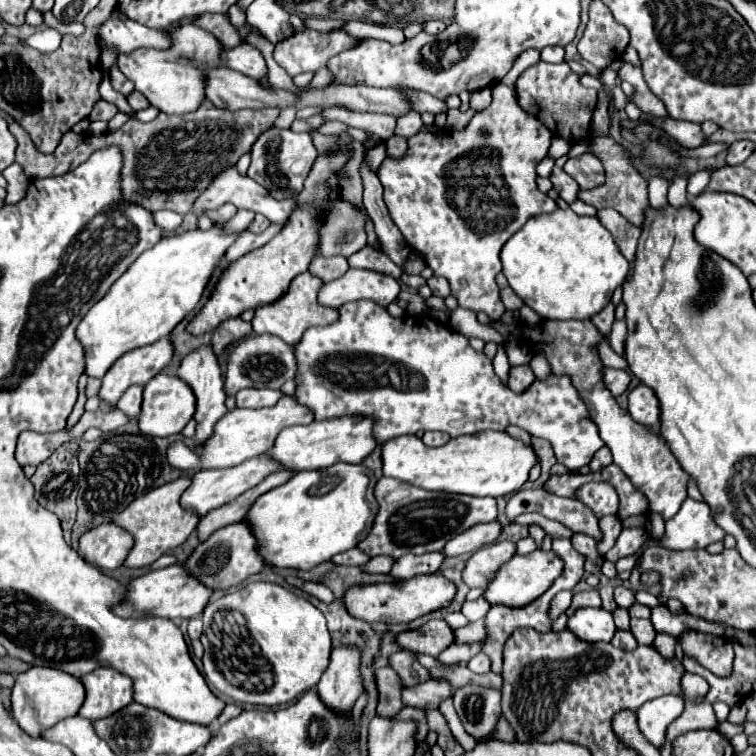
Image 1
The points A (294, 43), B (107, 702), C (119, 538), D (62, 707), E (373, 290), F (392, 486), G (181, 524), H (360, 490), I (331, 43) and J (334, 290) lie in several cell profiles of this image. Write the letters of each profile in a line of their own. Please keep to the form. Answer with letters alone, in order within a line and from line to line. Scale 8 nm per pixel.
A I
B
C
D
E J
F
G
H

